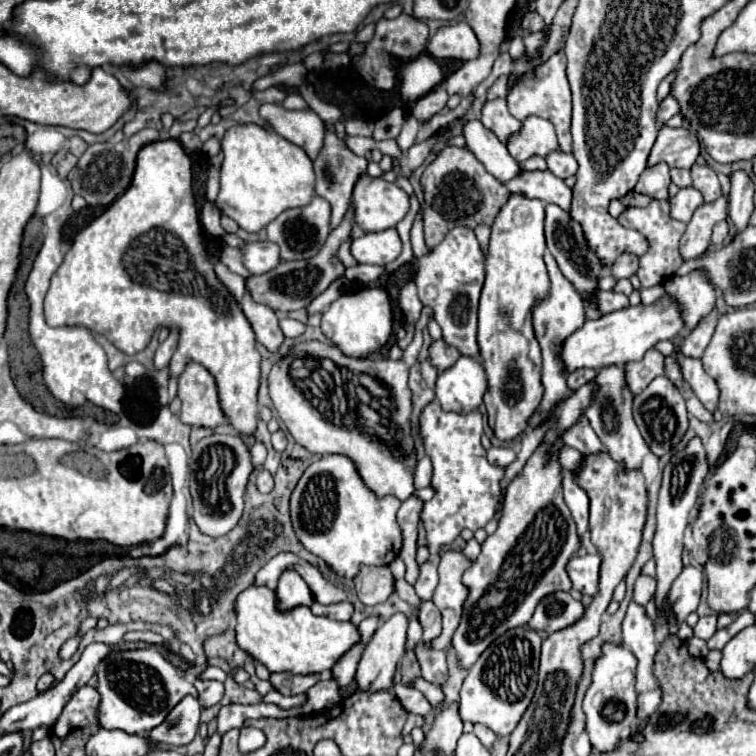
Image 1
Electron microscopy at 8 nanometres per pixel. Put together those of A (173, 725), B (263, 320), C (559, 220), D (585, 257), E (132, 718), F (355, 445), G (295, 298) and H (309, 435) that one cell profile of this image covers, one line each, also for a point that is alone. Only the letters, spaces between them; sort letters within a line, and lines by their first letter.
A
B
C D
E
F H
G

